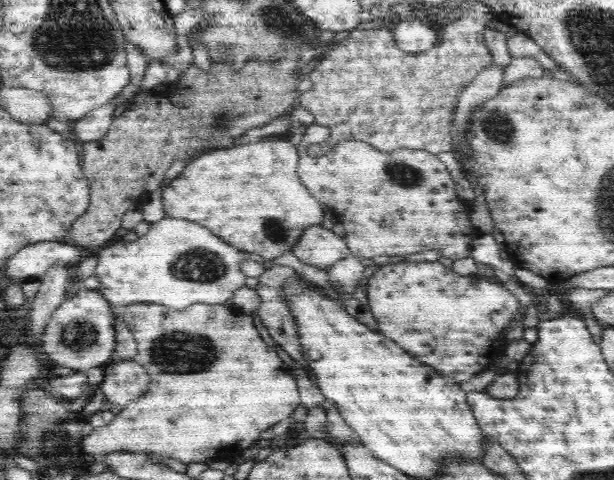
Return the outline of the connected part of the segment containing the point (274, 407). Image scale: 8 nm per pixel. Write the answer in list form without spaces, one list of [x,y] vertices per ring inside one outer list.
[[[137,302],[134,304],[128,304],[121,308],[120,319],[125,321],[132,333],[132,336],[137,342],[137,354],[136,360],[146,369],[146,372],[150,374],[152,378],[152,386],[150,386],[150,392],[146,396],[136,397],[129,404],[126,404],[120,411],[120,414],[116,415],[114,420],[108,425],[97,427],[93,429],[88,435],[83,436],[80,440],[82,442],[82,450],[86,452],[88,457],[91,457],[91,461],[100,462],[100,457],[104,454],[110,454],[110,452],[116,451],[130,451],[146,453],[154,458],[160,456],[177,458],[183,463],[190,464],[190,462],[203,462],[204,458],[200,458],[202,452],[210,450],[210,454],[206,452],[208,458],[216,458],[218,456],[218,450],[220,448],[246,448],[246,450],[252,452],[253,444],[260,438],[260,434],[268,428],[272,428],[274,424],[282,422],[285,419],[291,418],[292,414],[296,412],[299,404],[300,392],[296,385],[296,376],[291,374],[286,368],[284,362],[278,357],[276,351],[262,339],[260,332],[254,325],[254,320],[251,314],[242,313],[233,307],[226,307],[220,304],[191,304],[184,310],[176,310],[172,307],[165,307],[160,304],[152,304],[148,302]]]

